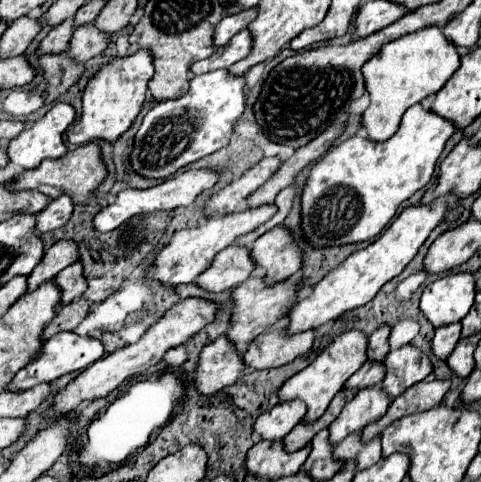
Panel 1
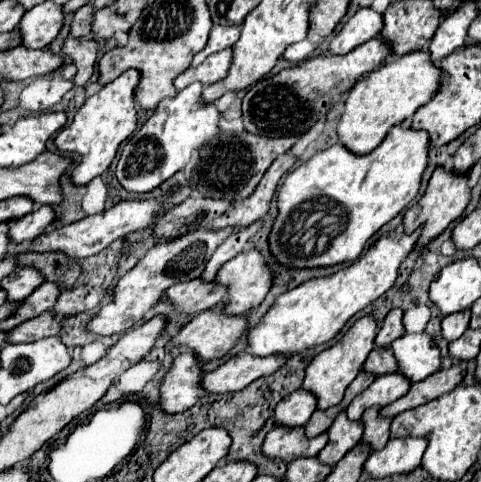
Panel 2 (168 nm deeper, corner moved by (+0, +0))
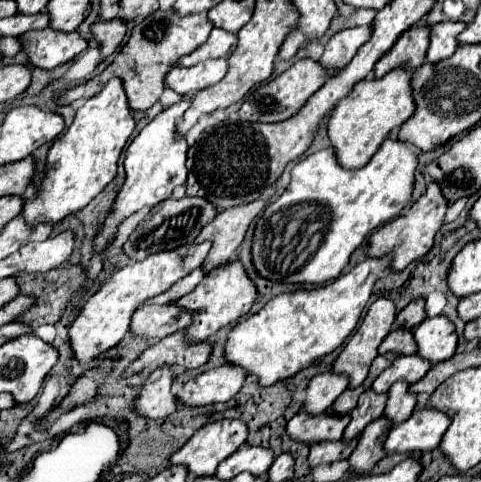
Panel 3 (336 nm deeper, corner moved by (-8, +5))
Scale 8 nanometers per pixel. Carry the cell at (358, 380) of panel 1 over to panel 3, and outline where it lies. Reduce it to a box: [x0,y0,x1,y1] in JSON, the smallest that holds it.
[378,329,418,355]

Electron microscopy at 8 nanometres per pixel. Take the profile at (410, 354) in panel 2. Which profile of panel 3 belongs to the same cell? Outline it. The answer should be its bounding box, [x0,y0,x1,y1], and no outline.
[414,315,458,363]

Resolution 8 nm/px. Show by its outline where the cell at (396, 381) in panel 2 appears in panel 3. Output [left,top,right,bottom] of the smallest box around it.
[372,353,432,393]

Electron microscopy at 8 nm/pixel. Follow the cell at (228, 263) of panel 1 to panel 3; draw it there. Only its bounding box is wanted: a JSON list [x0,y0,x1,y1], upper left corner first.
[130,303,192,341]

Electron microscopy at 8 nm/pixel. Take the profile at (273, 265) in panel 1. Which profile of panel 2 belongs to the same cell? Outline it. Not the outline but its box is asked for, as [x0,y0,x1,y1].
[216,246,274,314]

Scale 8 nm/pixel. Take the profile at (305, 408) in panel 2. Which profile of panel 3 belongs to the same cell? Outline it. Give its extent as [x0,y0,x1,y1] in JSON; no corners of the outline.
[304,373,348,415]

